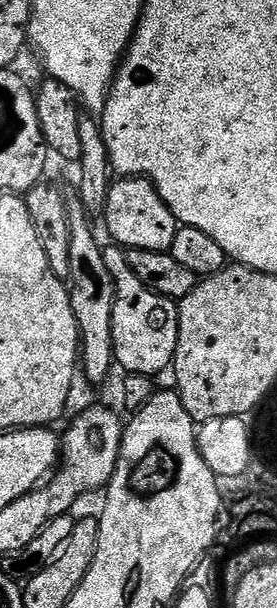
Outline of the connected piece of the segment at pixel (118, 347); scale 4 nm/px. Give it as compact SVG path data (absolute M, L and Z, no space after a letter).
M104 247L103 257L109 274L113 274L115 279L115 301L113 302L113 354L115 355L115 364L118 367L123 367L122 371L127 374L158 377L158 372L163 372L166 368L168 371L175 363L177 342L179 341L178 303L170 300L167 296L149 290L149 286L145 286L145 282L141 282L141 278L137 278L133 274L133 270L127 261L127 253L122 247Z

